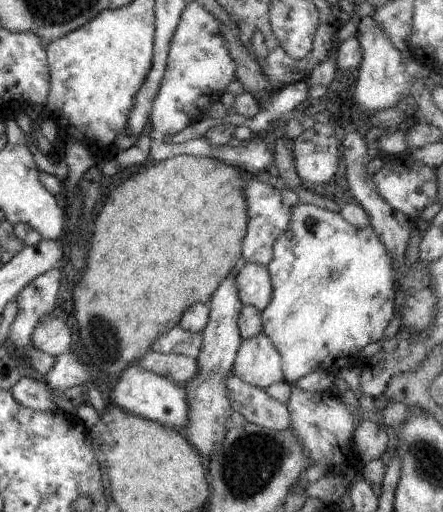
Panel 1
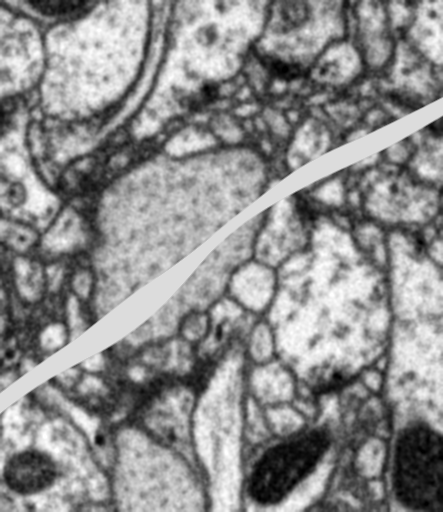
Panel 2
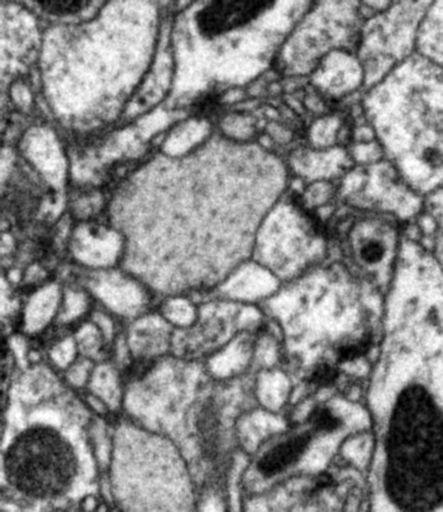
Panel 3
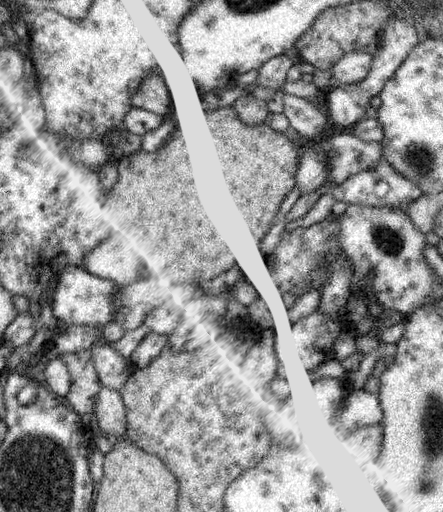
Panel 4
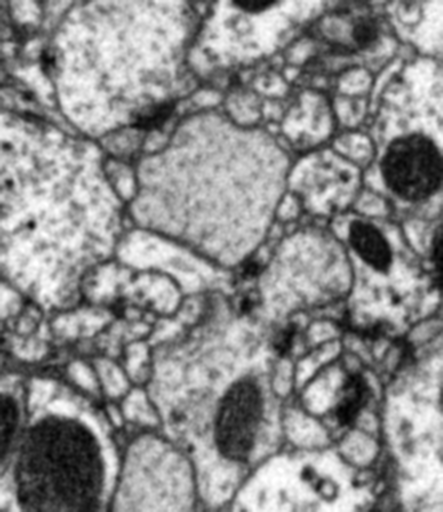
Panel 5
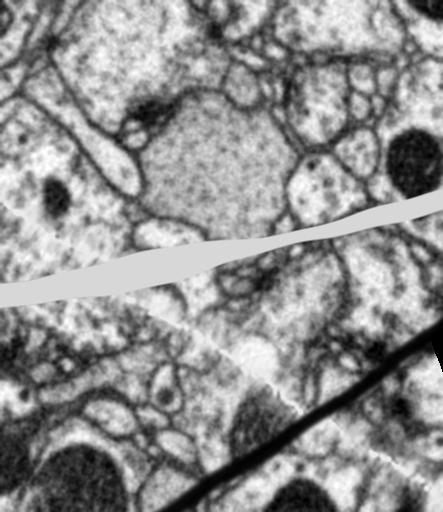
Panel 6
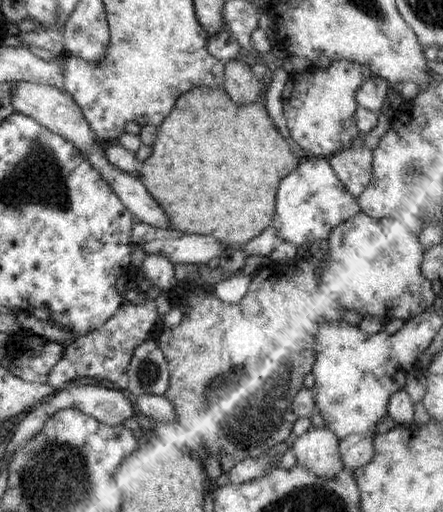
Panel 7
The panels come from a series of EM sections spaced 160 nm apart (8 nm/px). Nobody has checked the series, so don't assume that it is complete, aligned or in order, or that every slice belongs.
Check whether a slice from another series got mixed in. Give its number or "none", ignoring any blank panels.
none

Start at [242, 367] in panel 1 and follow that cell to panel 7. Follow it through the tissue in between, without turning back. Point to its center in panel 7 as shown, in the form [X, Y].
[316, 449]

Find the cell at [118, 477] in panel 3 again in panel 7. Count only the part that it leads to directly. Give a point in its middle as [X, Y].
[162, 485]

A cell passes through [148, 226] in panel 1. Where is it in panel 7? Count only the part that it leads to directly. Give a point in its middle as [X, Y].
[215, 167]

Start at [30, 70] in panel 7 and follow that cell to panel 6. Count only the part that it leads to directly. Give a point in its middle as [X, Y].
[19, 0]

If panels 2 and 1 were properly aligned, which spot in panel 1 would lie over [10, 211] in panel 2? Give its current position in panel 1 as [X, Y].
[15, 219]

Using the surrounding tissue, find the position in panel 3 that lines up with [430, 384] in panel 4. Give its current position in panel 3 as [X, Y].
[416, 397]

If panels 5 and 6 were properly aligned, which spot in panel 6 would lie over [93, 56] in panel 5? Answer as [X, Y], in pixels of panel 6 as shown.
[90, 50]

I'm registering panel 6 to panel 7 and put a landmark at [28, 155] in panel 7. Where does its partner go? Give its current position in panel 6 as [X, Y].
[28, 139]

